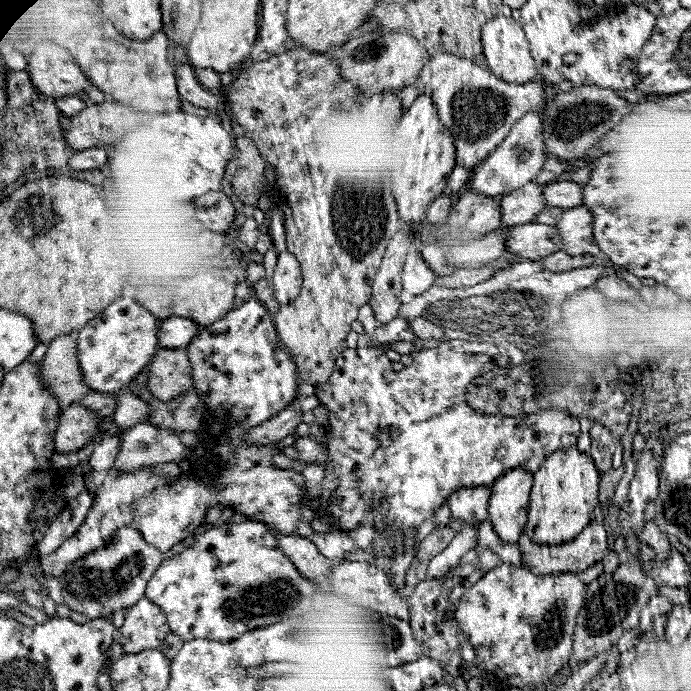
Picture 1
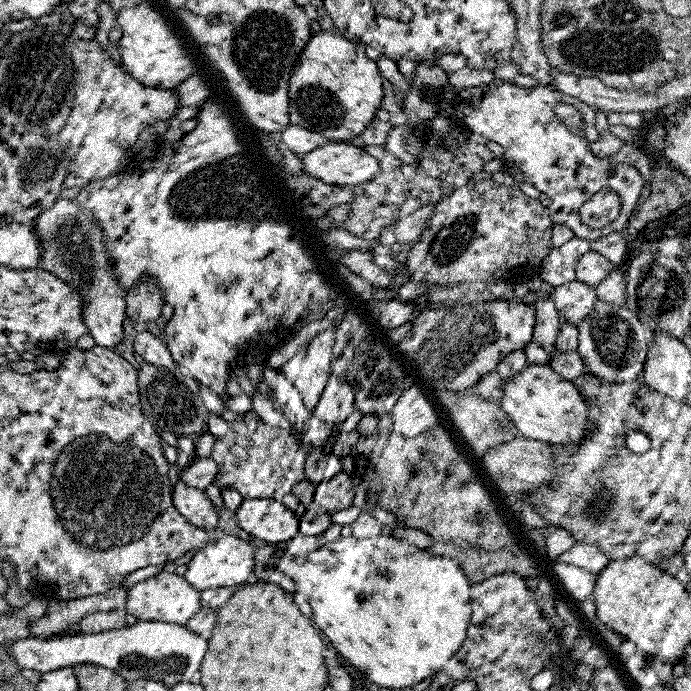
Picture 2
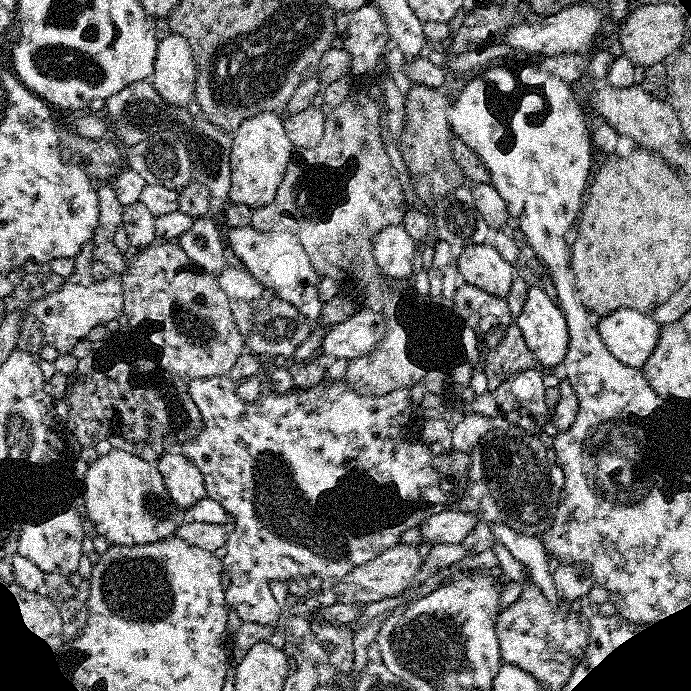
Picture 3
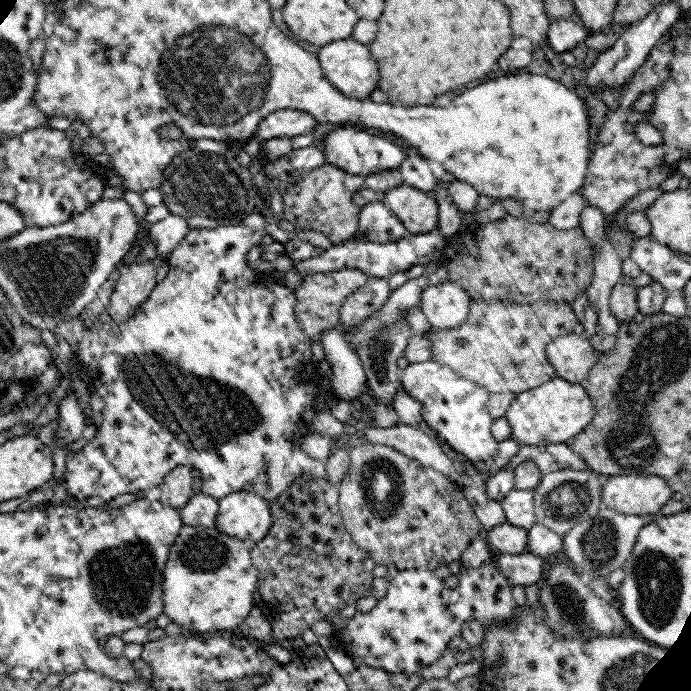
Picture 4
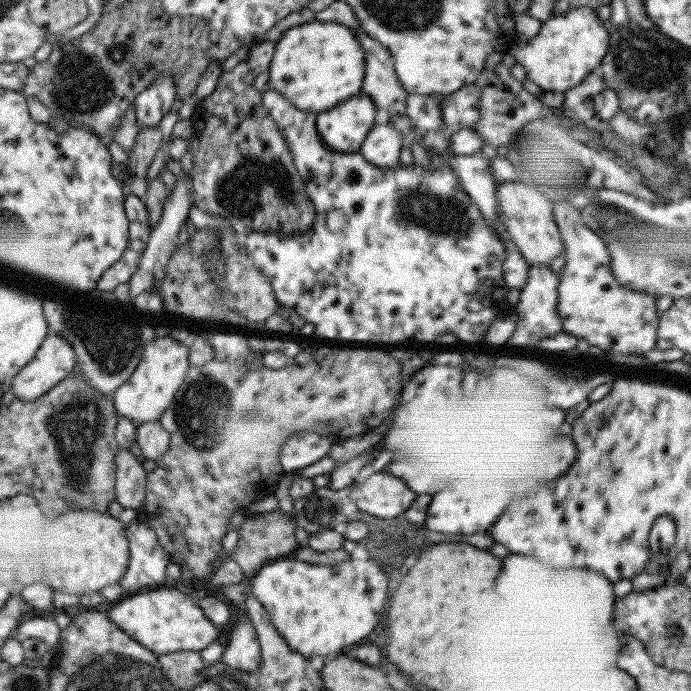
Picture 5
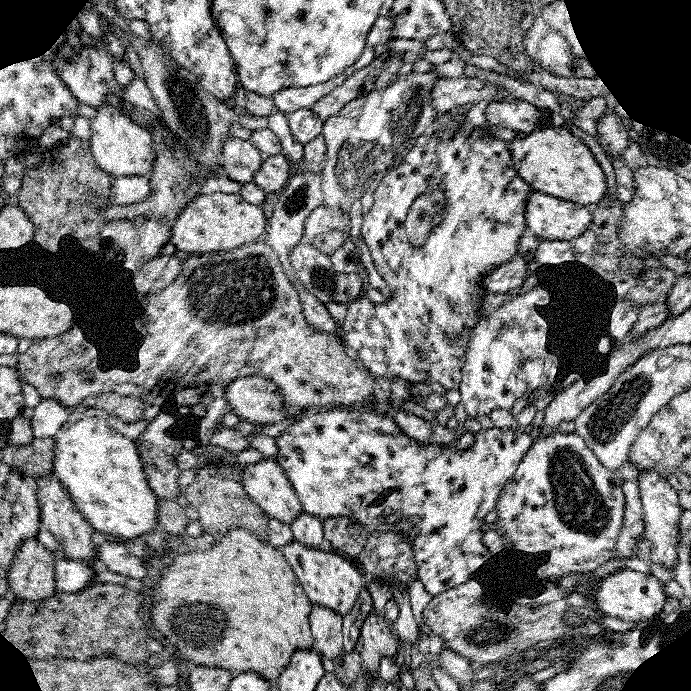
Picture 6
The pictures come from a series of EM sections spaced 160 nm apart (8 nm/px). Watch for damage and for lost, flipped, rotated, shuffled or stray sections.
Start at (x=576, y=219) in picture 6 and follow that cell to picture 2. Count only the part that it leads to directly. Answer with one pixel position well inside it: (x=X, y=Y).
(x=341, y=165)

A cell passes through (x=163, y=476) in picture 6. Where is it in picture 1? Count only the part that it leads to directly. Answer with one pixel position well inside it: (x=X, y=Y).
(x=215, y=212)

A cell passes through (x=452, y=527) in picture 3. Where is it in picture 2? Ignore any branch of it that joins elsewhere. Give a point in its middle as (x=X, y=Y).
(x=155, y=353)

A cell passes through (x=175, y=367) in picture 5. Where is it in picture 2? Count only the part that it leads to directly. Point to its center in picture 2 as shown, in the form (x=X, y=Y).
(x=546, y=409)

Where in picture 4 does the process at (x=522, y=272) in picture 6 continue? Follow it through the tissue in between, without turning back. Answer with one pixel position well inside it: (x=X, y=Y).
(x=200, y=509)

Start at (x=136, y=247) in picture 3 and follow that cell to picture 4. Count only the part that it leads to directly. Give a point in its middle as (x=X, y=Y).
(x=508, y=538)

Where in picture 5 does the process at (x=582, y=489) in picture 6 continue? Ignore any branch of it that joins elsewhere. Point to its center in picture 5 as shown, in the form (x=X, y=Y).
(x=623, y=320)

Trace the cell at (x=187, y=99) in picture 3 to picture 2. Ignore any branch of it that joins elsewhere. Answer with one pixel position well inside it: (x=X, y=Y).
(x=670, y=368)

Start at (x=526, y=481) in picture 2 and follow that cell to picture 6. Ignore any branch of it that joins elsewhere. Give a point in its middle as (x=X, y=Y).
(x=155, y=275)

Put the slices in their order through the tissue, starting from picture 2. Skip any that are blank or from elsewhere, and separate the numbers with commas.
2, 4, 3, 5, 1, 6

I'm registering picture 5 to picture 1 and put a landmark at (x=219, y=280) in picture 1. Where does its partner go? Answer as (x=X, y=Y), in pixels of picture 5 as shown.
(x=372, y=498)

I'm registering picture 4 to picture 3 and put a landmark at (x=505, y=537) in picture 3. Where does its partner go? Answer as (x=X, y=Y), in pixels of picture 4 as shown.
(x=146, y=201)

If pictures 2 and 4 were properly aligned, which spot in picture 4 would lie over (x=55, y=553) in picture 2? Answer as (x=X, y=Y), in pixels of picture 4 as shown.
(x=207, y=1)

